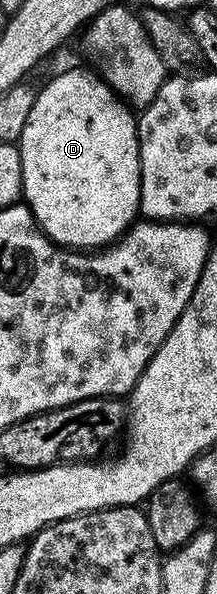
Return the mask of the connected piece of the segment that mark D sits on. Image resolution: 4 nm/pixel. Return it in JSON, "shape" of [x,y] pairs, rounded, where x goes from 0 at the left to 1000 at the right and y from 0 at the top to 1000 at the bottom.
{"shape":[[[327,114],[276,128],[253,128],[203,148],[184,146],[161,158],[152,185],[134,185],[134,199],[115,199],[115,212],[97,219],[97,232],[78,247],[97,259],[97,300],[106,301],[101,335],[115,338],[189,389],[276,418],[332,421],[452,421],[525,411],[641,364],[641,328],[650,327],[650,293],[641,291],[641,210],[618,187],[535,162],[475,130],[433,120],[396,121],[382,114]]]}

